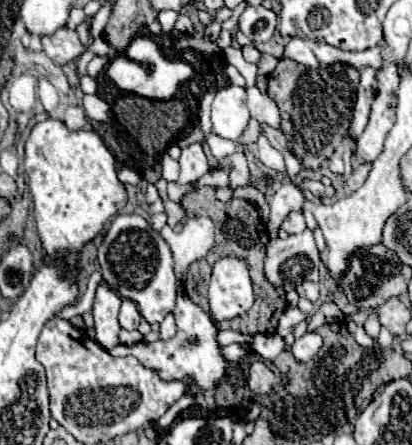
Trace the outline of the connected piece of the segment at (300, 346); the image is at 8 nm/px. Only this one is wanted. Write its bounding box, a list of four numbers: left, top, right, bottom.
[291,332,323,362]

